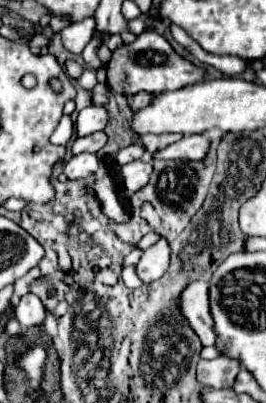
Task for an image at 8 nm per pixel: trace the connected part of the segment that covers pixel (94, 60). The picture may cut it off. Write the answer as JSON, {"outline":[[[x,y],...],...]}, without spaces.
{"outline":[[[93,38],[87,46],[85,46],[85,50],[83,50],[83,60],[93,68],[93,70],[97,70],[97,68],[103,68],[105,64],[97,58],[97,54],[95,54],[95,50],[97,50],[97,46],[101,44],[101,38]]]}

